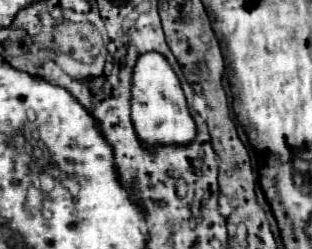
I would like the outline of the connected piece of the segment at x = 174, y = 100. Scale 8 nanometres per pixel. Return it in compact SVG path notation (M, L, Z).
M145 53L139 57L133 73L133 99L131 99L131 119L135 125L135 131L139 139L147 145L159 145L159 143L175 143L175 145L187 145L195 139L195 121L189 113L183 89L179 85L177 75L169 67L163 55L159 53Z

